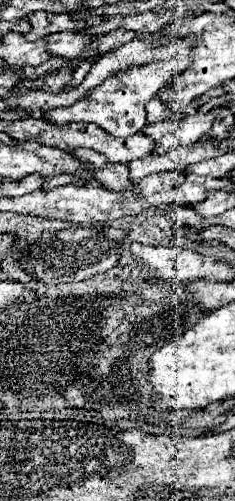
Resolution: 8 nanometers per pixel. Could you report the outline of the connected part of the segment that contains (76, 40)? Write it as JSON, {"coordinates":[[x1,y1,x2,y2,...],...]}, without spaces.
{"coordinates":[[62,31,62,33,54,33,46,37,46,49,50,49,50,53,54,55,62,55,68,59,76,59,82,55,82,51,86,49,86,45,96,39,94,35,80,35,74,31]]}

